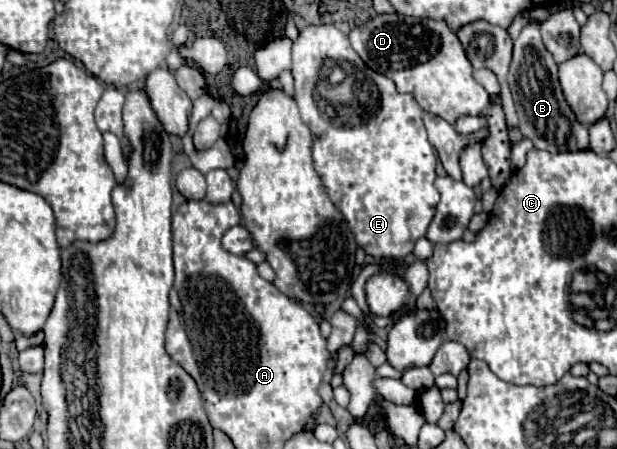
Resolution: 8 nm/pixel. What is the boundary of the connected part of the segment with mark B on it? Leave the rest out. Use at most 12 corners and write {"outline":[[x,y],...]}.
{"outline":[[537,23],[515,41],[519,129],[549,153],[589,149]]}

